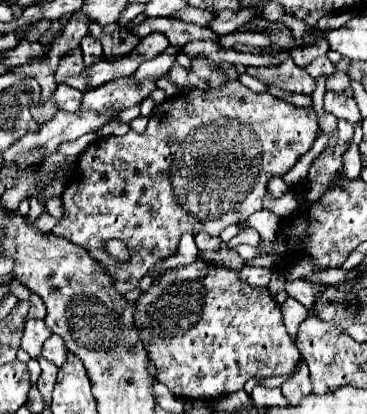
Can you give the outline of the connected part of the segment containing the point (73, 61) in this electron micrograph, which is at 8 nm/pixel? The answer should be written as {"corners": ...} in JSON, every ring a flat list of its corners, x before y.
{"corners":[[80,47,68,51,66,55,60,57,60,65,58,65,58,71,56,71,56,83,62,83,64,77,70,77,70,75,80,75,84,69,84,61,82,61,82,51]]}

